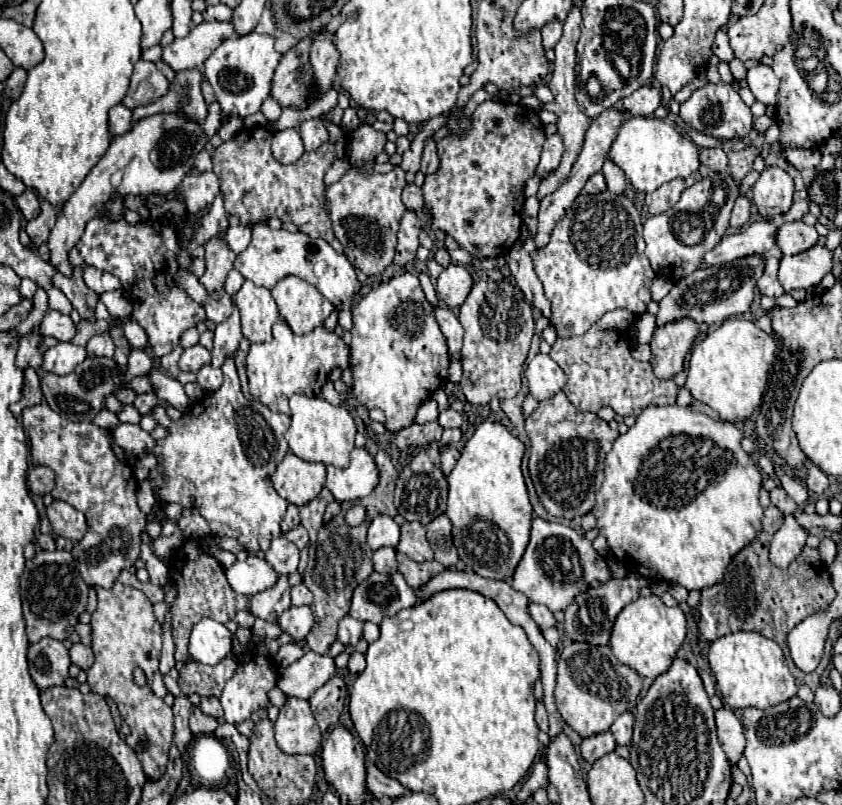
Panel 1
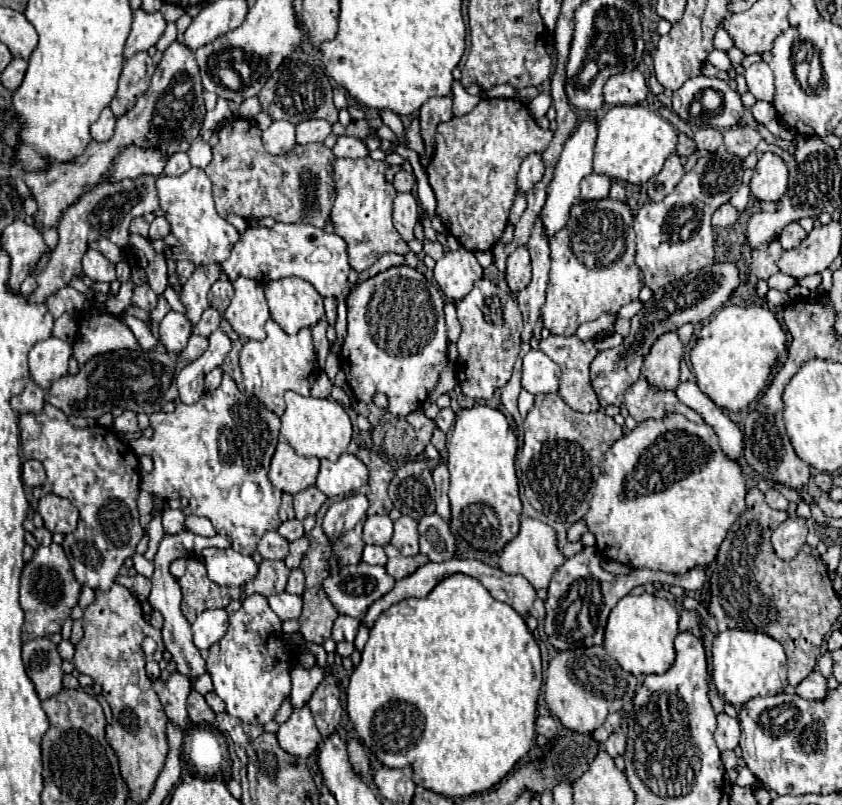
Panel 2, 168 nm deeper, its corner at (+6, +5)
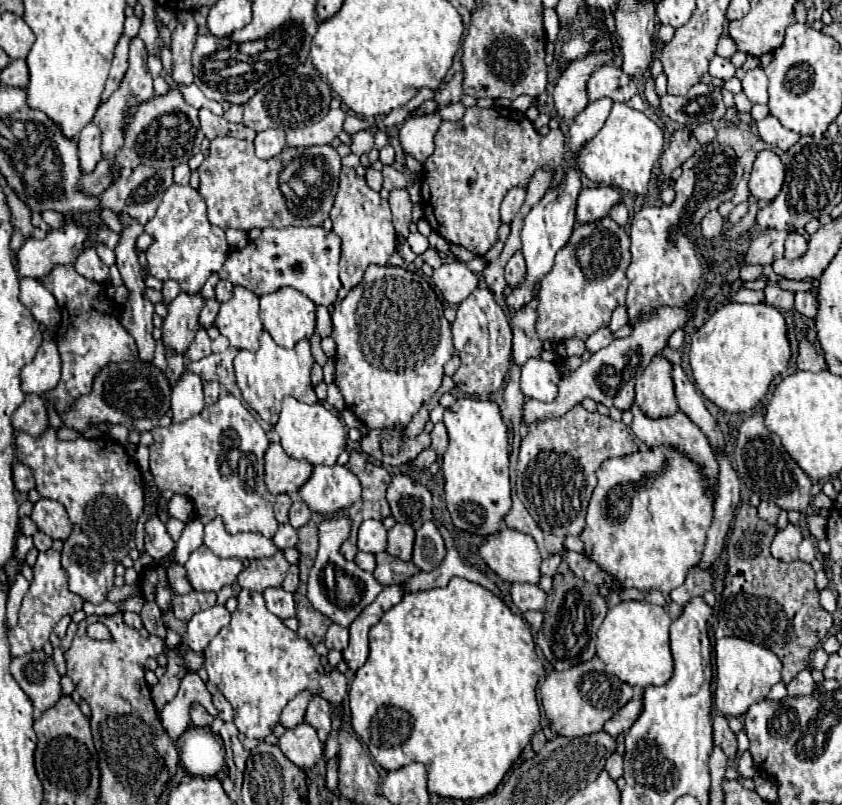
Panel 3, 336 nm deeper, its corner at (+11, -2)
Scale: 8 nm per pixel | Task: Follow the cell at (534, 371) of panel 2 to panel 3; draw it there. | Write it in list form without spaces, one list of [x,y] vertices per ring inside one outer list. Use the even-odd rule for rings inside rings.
[[[528,359],[522,367],[522,393],[538,401],[552,401],[558,395],[558,365],[544,359]]]

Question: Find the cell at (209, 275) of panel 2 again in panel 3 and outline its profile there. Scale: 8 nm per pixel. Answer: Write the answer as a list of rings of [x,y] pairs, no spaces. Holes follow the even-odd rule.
[[[180,293],[170,305],[162,325],[162,343],[166,351],[184,355],[190,347],[196,331],[200,329],[198,317],[204,307],[202,295]]]

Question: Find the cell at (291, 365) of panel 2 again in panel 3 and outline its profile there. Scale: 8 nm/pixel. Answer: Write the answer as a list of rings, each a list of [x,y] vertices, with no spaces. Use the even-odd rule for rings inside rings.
[[[268,331],[260,337],[260,349],[256,353],[252,351],[240,351],[234,359],[234,371],[236,371],[236,383],[242,391],[244,401],[270,425],[278,421],[280,403],[286,395],[296,397],[302,403],[316,403],[316,393],[310,383],[310,371],[314,365],[314,357],[310,353],[310,341],[302,339],[296,343],[294,349],[284,349],[274,343]]]

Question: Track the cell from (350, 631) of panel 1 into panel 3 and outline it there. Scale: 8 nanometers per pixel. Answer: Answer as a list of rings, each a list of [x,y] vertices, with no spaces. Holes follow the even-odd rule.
[[[332,623],[332,625],[328,627],[328,633],[326,633],[326,637],[324,637],[324,643],[326,643],[328,649],[344,651],[344,649],[348,647],[348,629]]]

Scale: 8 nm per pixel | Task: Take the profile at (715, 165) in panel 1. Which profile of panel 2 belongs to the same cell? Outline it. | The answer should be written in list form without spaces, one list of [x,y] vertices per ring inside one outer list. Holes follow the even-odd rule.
[[[701,128],[701,130],[697,130],[693,140],[697,144],[697,150],[705,150],[705,152],[717,152],[719,146],[723,144],[723,136],[715,128]]]

